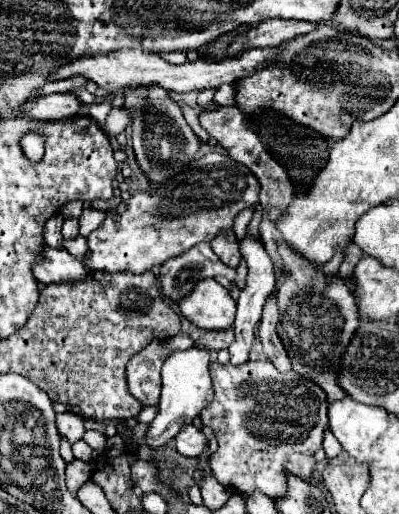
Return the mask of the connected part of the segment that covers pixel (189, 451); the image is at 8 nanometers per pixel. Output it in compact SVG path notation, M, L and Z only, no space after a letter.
M189 424L185 426L185 430L181 430L181 434L177 434L175 444L177 444L177 452L183 454L185 458L199 458L201 452L207 448L209 440L201 430Z

